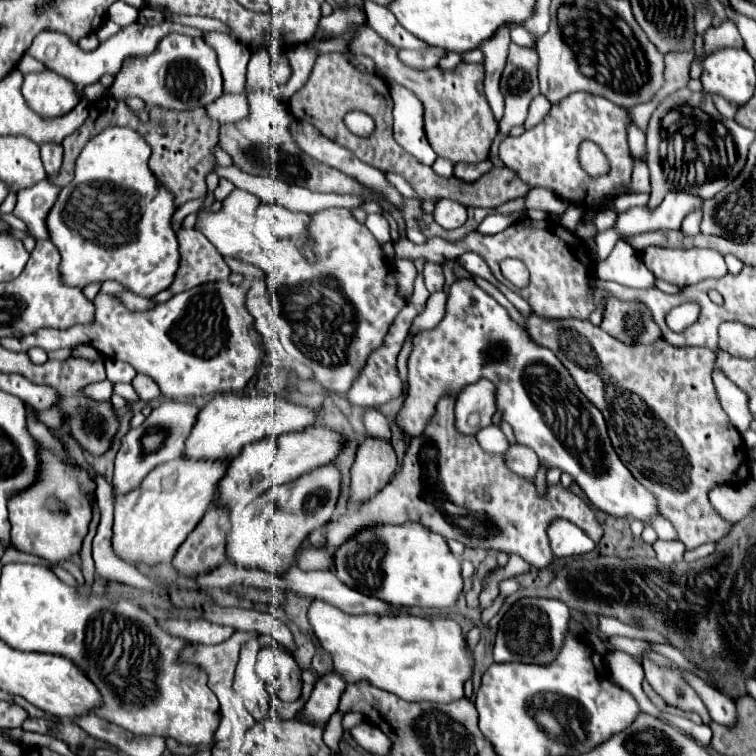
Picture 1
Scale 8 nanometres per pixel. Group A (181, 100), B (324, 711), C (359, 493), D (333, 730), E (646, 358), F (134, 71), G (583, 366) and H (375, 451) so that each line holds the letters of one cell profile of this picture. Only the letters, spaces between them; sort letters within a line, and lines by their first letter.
A F
B
C H
D
E G

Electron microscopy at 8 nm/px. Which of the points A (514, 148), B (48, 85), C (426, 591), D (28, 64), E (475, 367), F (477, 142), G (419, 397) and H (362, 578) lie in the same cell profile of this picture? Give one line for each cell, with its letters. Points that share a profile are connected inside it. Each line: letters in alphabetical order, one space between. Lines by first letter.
A
B
C H
D
E G
F

